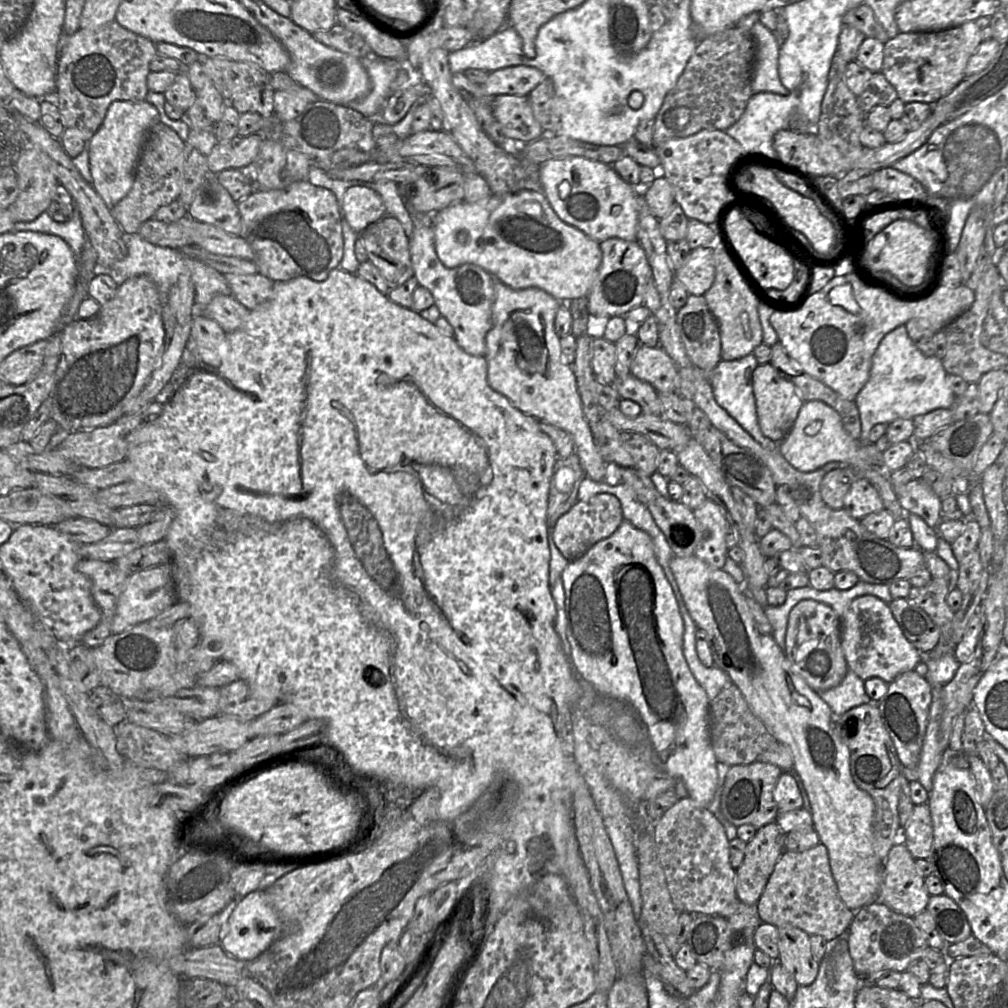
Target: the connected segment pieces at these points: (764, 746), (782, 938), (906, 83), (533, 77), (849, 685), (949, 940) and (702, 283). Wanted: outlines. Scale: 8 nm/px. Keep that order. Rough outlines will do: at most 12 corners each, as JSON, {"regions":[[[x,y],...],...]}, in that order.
{"regions":[[[733,683],[710,702],[717,760],[760,761],[778,742]],[[778,927],[778,962],[799,986],[811,985],[819,962],[809,935]],[[976,22],[900,32],[881,71],[904,103],[935,104],[965,77]],[[518,65],[489,72],[490,96],[528,96],[546,77]],[[850,670],[839,685],[817,692],[834,717],[873,701]],[[947,895],[925,910],[948,945],[972,935],[964,911]],[[714,244],[691,250],[675,279],[704,295],[714,276]]]}

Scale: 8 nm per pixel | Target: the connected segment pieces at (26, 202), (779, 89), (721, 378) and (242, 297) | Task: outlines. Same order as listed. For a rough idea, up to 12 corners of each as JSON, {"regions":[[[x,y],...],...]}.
{"regions":[[[32,146],[14,168],[15,223],[47,211],[59,182]],[[757,21],[751,28],[753,94],[788,95],[779,78],[780,45]],[[752,353],[721,360],[709,383],[725,409],[765,449],[779,442],[758,422]],[[261,273],[225,274],[249,311],[267,301],[274,282]]]}

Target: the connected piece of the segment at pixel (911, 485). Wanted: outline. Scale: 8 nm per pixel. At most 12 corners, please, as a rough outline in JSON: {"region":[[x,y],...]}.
{"region":[[924,480],[893,487],[905,512],[940,524],[942,499]]}

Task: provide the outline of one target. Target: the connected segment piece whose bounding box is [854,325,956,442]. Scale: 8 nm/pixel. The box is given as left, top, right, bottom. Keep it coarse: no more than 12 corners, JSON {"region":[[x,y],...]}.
{"region":[[905,325],[881,340],[855,398],[873,426],[949,408],[942,359]]}

